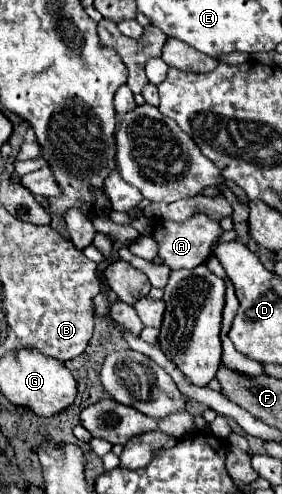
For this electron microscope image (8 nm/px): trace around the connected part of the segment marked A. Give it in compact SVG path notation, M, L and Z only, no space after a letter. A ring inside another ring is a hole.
M193 216L193 220L185 220L181 224L169 222L169 220L153 222L151 238L159 246L157 258L171 270L179 270L179 268L195 268L195 266L203 264L203 260L207 262L209 254L211 254L211 246L219 240L221 234L223 234L223 230L217 220L209 220L207 216Z

